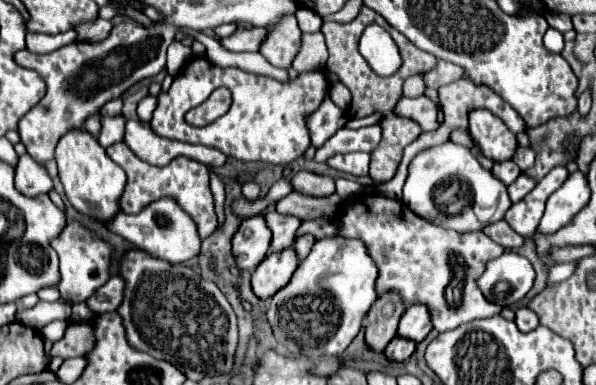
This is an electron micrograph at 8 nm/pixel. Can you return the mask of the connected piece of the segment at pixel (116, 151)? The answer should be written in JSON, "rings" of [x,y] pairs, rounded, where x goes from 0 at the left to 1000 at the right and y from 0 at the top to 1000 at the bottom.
{"rings":[[[196,369],[196,374],[183,379],[180,405],[193,426],[200,426],[213,452],[213,483],[210,483],[206,519],[203,519],[203,545],[206,551],[227,556],[257,519],[267,519],[273,509],[290,509],[300,525],[300,535],[324,561],[324,571],[334,587],[334,613],[337,618],[347,618],[364,592],[367,577],[364,577],[364,556],[361,556],[361,519],[357,519],[357,504],[354,504],[354,488],[351,488],[351,436],[341,431],[337,421],[314,416],[314,410],[300,405],[273,436],[257,436],[247,421],[233,416],[206,369]]]}

